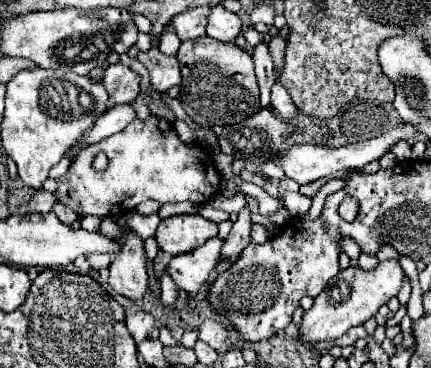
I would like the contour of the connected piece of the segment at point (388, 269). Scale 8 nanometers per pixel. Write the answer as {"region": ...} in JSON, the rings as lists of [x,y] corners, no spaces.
{"region":[[[394,260],[380,262],[374,272],[364,272],[362,268],[352,268],[352,266],[340,270],[332,278],[332,282],[328,282],[324,292],[314,300],[312,308],[304,312],[298,328],[298,338],[304,344],[326,342],[340,338],[352,326],[362,326],[368,318],[372,318],[378,312],[382,304],[386,304],[392,296],[398,294],[402,280],[404,280],[404,270]]]}

